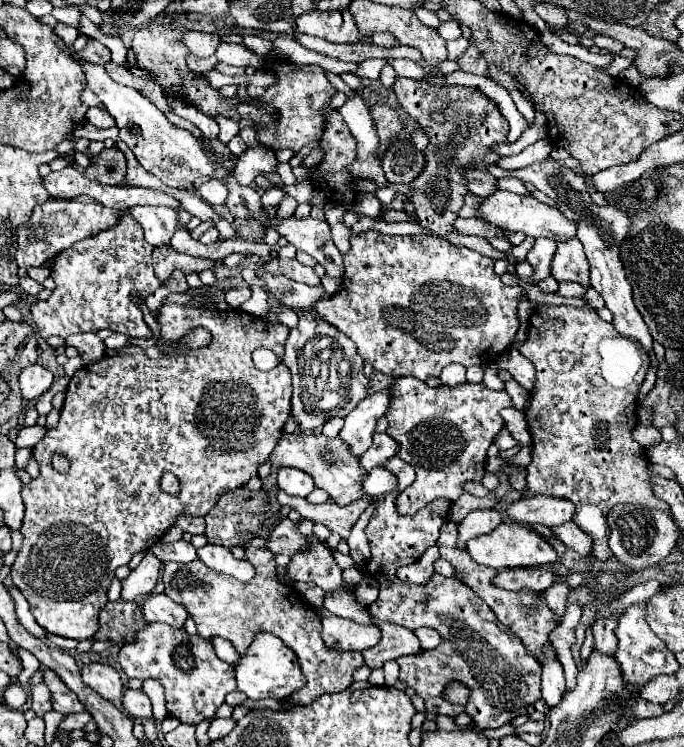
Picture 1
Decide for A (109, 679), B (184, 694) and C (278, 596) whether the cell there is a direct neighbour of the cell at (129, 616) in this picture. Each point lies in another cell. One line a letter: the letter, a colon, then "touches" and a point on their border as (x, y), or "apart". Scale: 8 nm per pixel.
A: apart
B: touches (136, 635)
C: apart

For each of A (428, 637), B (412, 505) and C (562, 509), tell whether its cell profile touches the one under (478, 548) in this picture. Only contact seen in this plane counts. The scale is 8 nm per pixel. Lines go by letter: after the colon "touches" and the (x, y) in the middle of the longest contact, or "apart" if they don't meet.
A: apart
B: apart
C: touches (521, 523)

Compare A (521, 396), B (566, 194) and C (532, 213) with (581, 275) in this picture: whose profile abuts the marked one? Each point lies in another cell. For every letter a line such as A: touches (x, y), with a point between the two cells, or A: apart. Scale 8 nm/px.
A: apart
B: touches (586, 260)
C: touches (566, 241)

